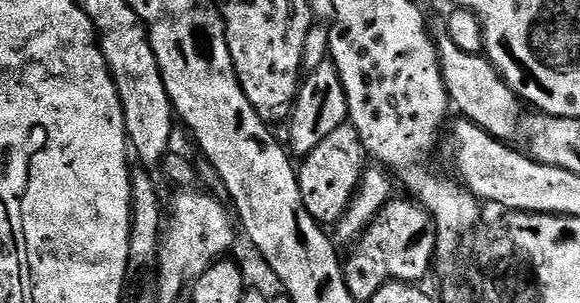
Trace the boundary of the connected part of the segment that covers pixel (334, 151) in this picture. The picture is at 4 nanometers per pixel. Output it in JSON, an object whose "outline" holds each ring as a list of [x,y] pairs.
{"outline":[[[349,123],[336,127],[336,131],[332,131],[332,135],[328,135],[328,139],[320,143],[320,147],[316,147],[316,151],[301,158],[296,169],[300,199],[304,199],[308,215],[312,215],[312,219],[316,219],[323,227],[337,226],[338,220],[352,203],[367,165],[366,151],[360,143],[360,135],[356,135],[356,127]]]}

